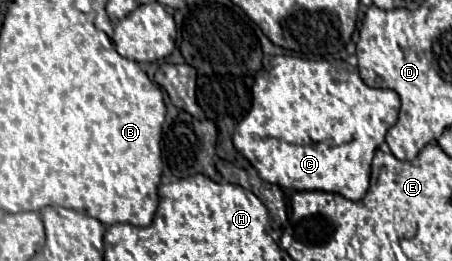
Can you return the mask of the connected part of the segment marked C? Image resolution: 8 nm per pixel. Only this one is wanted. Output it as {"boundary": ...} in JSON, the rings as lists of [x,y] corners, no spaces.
{"boundary":[[[275,56],[271,60],[271,64],[263,70],[259,70],[259,74],[255,76],[255,84],[253,84],[253,104],[249,114],[237,124],[235,134],[233,134],[233,144],[235,148],[257,168],[259,176],[271,184],[277,184],[281,188],[289,188],[289,190],[321,190],[321,192],[337,192],[347,200],[361,200],[369,188],[369,176],[371,176],[371,160],[375,150],[385,142],[385,134],[391,126],[395,126],[397,116],[399,116],[400,99],[393,90],[379,90],[379,88],[369,88],[363,84],[363,80],[359,78],[357,70],[351,68],[351,64],[343,62],[343,60],[303,60],[303,58],[293,58],[293,56]]]}

